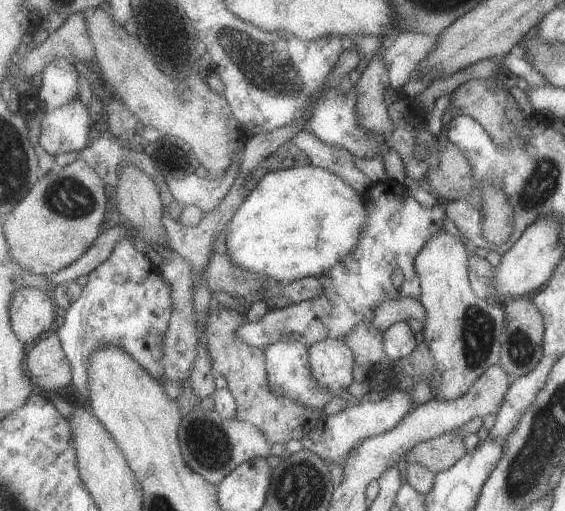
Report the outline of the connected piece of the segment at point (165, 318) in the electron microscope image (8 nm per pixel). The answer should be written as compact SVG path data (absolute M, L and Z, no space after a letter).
M127 238L121 241L120 244L117 244L115 248L114 254L111 255L106 262L103 262L97 269L94 269L89 274L89 280L84 286L84 290L82 296L79 298L79 301L76 301L71 309L66 312L64 317L64 324L60 328L57 329L57 333L61 338L65 353L68 355L69 361L71 362L73 368L73 381L72 385L75 387L76 391L78 391L83 397L91 397L90 393L90 371L91 371L91 358L94 357L95 354L98 353L99 350L102 349L102 346L117 346L127 350L156 380L164 381L167 378L166 375L166 367L164 366L164 339L165 335L167 335L168 330L170 329L172 315L174 314L174 297L172 294L174 291L170 286L170 283L166 280L165 276L162 276L162 271L160 266L156 266L153 264L153 261L142 253L135 247L135 243L133 239Z

